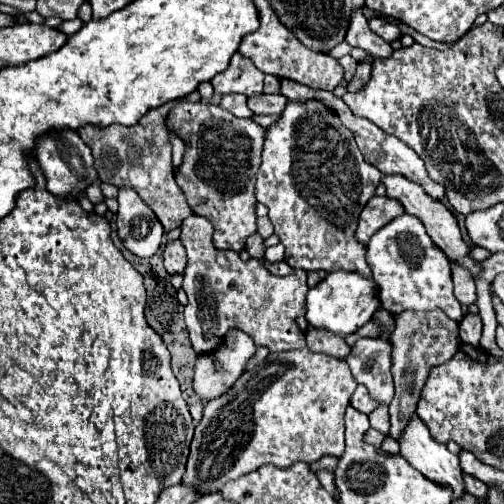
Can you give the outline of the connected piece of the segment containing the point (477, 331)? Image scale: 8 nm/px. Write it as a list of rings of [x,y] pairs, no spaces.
[[[467,314],[459,324],[459,334],[465,344],[477,346],[479,338],[481,338],[481,330],[483,330],[483,322],[481,322],[479,314]]]

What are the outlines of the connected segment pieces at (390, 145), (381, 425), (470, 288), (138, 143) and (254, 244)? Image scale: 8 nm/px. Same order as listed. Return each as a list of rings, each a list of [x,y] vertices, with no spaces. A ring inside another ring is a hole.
[[[281,80],[281,94],[287,96],[289,100],[307,100],[307,98],[313,100],[313,98],[317,98],[317,100],[321,100],[323,104],[329,104],[329,108],[335,108],[335,112],[341,116],[341,122],[343,122],[347,128],[353,130],[355,140],[357,140],[357,146],[359,146],[359,150],[363,152],[363,156],[365,156],[367,162],[371,162],[373,166],[377,166],[383,174],[403,174],[407,180],[419,184],[419,186],[421,186],[431,198],[435,198],[435,200],[443,200],[443,198],[445,198],[445,186],[441,186],[441,184],[437,184],[437,182],[433,182],[433,180],[429,178],[429,174],[427,174],[427,170],[425,170],[425,162],[417,156],[417,152],[413,152],[413,150],[411,150],[405,142],[401,142],[399,138],[395,138],[395,136],[383,132],[383,130],[381,130],[379,126],[375,126],[373,122],[355,116],[355,114],[351,112],[351,108],[349,108],[341,98],[337,98],[333,92],[313,90],[313,88],[307,88],[305,84],[299,84],[299,82],[295,82],[295,80]]]
[[[385,404],[377,406],[377,408],[369,414],[369,422],[371,422],[371,428],[375,428],[375,430],[379,430],[379,432],[383,432],[383,434],[389,434],[391,424],[389,424],[387,406],[385,406]]]
[[[451,262],[451,268],[453,268],[453,284],[455,284],[455,296],[459,298],[459,302],[463,306],[469,306],[475,302],[475,280],[469,278],[469,274],[465,272],[465,268],[461,268],[459,264],[453,264]]]
[[[169,102],[169,104],[163,104],[161,108],[153,108],[153,112],[147,112],[139,120],[139,124],[135,124],[135,126],[119,126],[119,124],[93,126],[93,124],[87,124],[79,130],[83,142],[93,150],[95,170],[97,170],[101,182],[113,184],[117,188],[123,188],[123,186],[131,188],[129,170],[135,164],[143,166],[143,170],[149,174],[149,186],[137,188],[137,194],[157,214],[159,222],[163,224],[163,228],[167,232],[173,228],[179,228],[181,222],[193,214],[193,210],[189,208],[189,204],[185,200],[183,190],[175,182],[175,174],[173,174],[173,166],[171,166],[171,142],[169,142],[165,118],[173,106],[175,104]]]
[[[253,232],[249,238],[247,238],[247,242],[245,242],[245,248],[247,248],[247,252],[249,252],[249,256],[253,256],[253,258],[259,258],[259,260],[265,260],[265,246],[263,246],[263,238],[257,234],[257,232]]]

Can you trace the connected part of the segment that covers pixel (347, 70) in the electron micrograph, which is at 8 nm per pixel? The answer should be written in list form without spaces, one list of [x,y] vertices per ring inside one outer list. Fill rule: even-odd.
[[[345,55],[342,58],[339,59],[339,63],[341,66],[343,66],[344,70],[344,80],[348,83],[353,78],[356,68],[357,68],[357,62],[352,59],[351,55]]]

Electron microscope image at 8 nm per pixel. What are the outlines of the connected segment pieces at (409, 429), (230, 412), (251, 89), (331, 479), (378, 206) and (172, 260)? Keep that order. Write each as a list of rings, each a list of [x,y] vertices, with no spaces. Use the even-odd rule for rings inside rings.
[[[417,412],[411,414],[407,426],[403,428],[399,446],[401,456],[405,456],[405,460],[409,460],[409,464],[415,466],[423,476],[433,482],[449,484],[455,498],[465,492],[459,458],[451,454],[445,444],[437,442],[431,436],[429,428],[425,428],[425,422],[419,418]]]
[[[309,348],[269,354],[261,364],[247,370],[237,380],[237,384],[225,392],[225,396],[219,396],[217,400],[211,400],[211,404],[205,404],[203,418],[195,428],[191,442],[191,454],[187,460],[187,470],[183,474],[183,484],[193,488],[199,496],[205,496],[207,492],[217,492],[229,480],[253,472],[263,464],[285,468],[299,460],[311,464],[325,454],[341,456],[345,452],[343,414],[355,388],[357,382],[347,362],[343,360],[315,354]]]
[[[233,54],[229,68],[217,74],[211,84],[219,94],[245,94],[245,96],[261,96],[263,94],[263,78],[261,70],[243,54]]]
[[[319,470],[319,472],[317,472],[317,476],[319,476],[319,480],[321,480],[323,488],[327,488],[327,492],[329,492],[329,494],[333,494],[333,496],[337,498],[339,490],[337,490],[337,486],[335,486],[335,476],[333,476],[333,472],[327,472],[327,470]]]
[[[373,196],[367,206],[363,208],[361,216],[359,216],[359,226],[357,226],[357,240],[363,240],[363,244],[369,242],[369,238],[381,230],[385,224],[389,224],[391,220],[395,220],[397,216],[401,216],[403,204],[387,198],[387,196]]]
[[[169,240],[163,250],[163,258],[165,258],[165,268],[169,274],[171,272],[183,274],[187,258],[185,258],[185,248],[183,248],[181,240]]]

